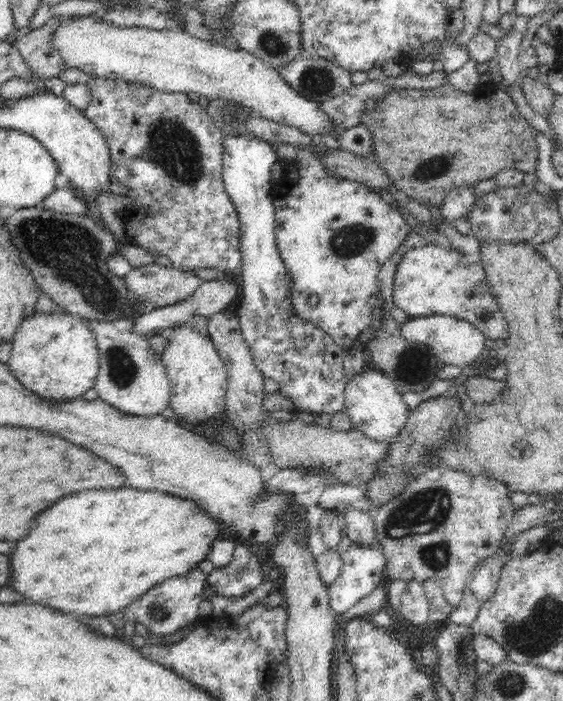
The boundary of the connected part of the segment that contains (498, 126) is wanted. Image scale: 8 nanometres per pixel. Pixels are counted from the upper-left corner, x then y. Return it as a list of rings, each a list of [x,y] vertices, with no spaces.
[[[445,83],[432,90],[392,89],[376,100],[373,110],[365,110],[359,120],[359,124],[366,126],[372,135],[371,159],[385,170],[393,186],[420,204],[434,204],[440,208],[450,190],[494,178],[501,170],[535,172],[538,162],[537,130],[520,115],[510,95],[496,100],[494,96],[477,96],[474,92],[462,92]]]

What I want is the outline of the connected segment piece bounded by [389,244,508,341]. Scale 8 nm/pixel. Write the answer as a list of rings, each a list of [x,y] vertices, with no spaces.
[[[420,245],[408,250],[402,256],[402,262],[398,264],[398,270],[394,278],[394,287],[389,305],[402,309],[410,318],[452,316],[473,324],[483,335],[490,340],[508,340],[508,325],[503,318],[498,302],[494,299],[488,281],[486,271],[481,264],[470,264],[465,254],[457,250],[451,250],[445,246]]]

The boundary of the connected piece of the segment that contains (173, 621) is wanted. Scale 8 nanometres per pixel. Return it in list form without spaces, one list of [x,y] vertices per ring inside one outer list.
[[[198,566],[189,570],[188,574],[160,582],[146,594],[137,598],[130,606],[127,606],[122,611],[124,618],[130,622],[144,624],[154,635],[163,637],[176,632],[188,623],[200,618],[198,615],[200,602],[208,598],[210,594],[207,575],[207,570]]]

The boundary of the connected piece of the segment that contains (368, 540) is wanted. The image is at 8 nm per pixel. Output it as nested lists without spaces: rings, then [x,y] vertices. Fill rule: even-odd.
[[[353,507],[344,508],[343,530],[350,538],[351,544],[361,544],[362,546],[372,546],[375,544],[375,520],[370,517],[370,512]]]

